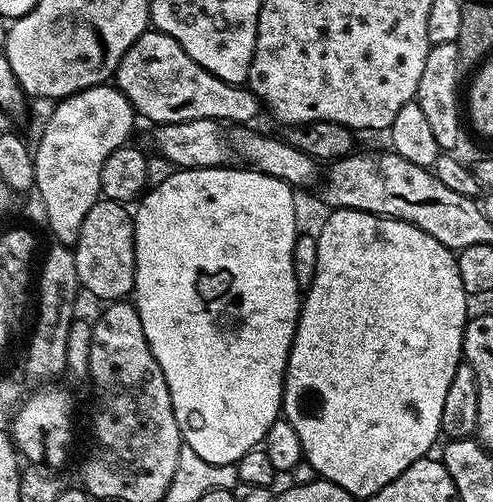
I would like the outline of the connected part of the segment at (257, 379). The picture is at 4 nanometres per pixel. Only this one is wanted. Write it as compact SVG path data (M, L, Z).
M234 166L175 170L166 181L149 188L137 204L138 211L133 212L136 277L132 302L140 313L140 325L144 325L144 337L148 337L152 357L156 357L164 373L164 381L168 381L168 393L172 397L176 425L180 425L182 442L192 449L192 453L204 457L204 461L212 461L212 465L238 464L244 453L255 450L265 440L270 426L280 418L286 362L294 343L300 310L300 288L292 269L292 249L300 234L298 211L294 208L295 188L263 171Z

